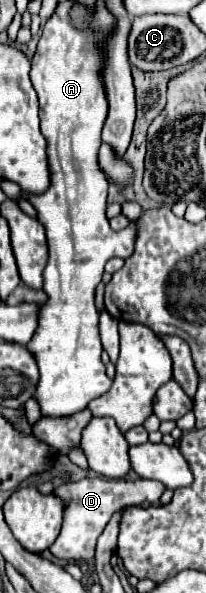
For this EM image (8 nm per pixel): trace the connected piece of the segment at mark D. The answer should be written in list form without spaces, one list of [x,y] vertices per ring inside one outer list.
[[[81,479],[69,485],[57,487],[53,493],[61,495],[65,501],[65,521],[61,527],[59,537],[55,543],[49,547],[49,551],[59,557],[59,559],[73,559],[73,561],[83,561],[93,557],[95,553],[95,543],[109,519],[113,517],[115,511],[119,511],[123,505],[141,505],[141,503],[157,503],[165,487],[159,481],[149,481],[149,479],[135,479],[135,481],[107,481],[107,479]]]

